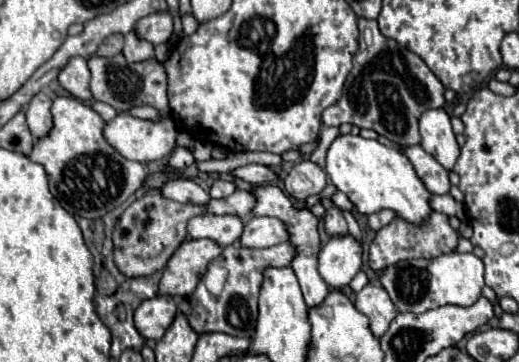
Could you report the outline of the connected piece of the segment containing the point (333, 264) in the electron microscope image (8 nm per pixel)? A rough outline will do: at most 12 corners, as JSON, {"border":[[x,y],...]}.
{"border":[[331,237],[319,253],[319,275],[345,287],[361,269],[361,245]]}

